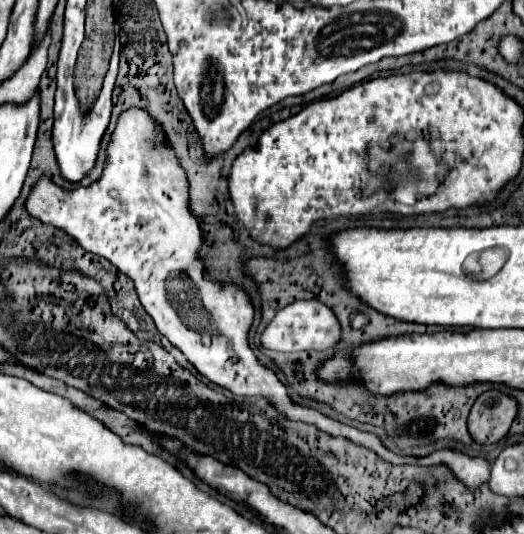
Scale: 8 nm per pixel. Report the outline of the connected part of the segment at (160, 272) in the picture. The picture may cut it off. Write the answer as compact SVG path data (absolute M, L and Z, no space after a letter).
M130 108L126 110L120 120L118 126L112 134L110 146L108 146L108 162L106 162L106 170L102 174L102 178L98 182L94 182L92 186L76 186L72 192L66 192L62 188L58 188L54 182L50 182L48 178L42 178L42 182L38 182L32 190L32 194L26 200L26 210L30 216L42 220L44 224L52 224L56 228L62 228L64 232L68 232L84 250L104 256L106 260L110 260L120 272L124 272L128 278L134 280L140 304L144 306L144 310L152 316L158 332L162 336L166 336L170 340L172 346L176 346L186 360L202 374L206 376L212 384L230 390L234 396L242 396L242 398L264 398L268 404L272 404L282 416L286 416L286 420L296 420L296 422L306 422L316 426L318 430L330 434L330 436L342 436L358 446L364 446L368 450L372 450L380 460L398 466L398 464L416 464L416 466L446 466L452 470L454 478L458 482L462 482L468 490L476 490L480 488L484 482L488 482L490 476L490 462L482 460L482 458L470 458L464 456L456 450L440 450L434 452L426 458L404 458L398 456L390 450L386 450L382 446L382 442L368 432L360 432L352 426L344 426L340 422L334 422L330 418L326 418L324 414L320 414L318 410L312 408L304 408L294 404L288 394L286 394L286 386L280 384L280 380L276 378L276 374L262 366L252 348L248 346L248 330L250 324L254 320L254 308L246 296L246 292L242 288L236 286L222 286L218 282L208 282L202 278L202 264L198 260L198 248L202 246L202 230L200 230L200 222L196 216L192 216L192 212L188 210L188 180L186 180L186 172L180 166L174 150L168 146L168 140L162 132L162 128L158 128L152 120L146 122L150 116L144 110L138 108Z

